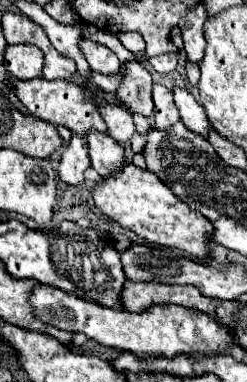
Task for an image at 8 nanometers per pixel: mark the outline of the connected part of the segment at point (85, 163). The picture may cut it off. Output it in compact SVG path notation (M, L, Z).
M72 135L70 143L66 145L60 165L58 165L58 177L62 183L82 183L84 181L84 171L90 167L90 157L86 151L86 139Z

